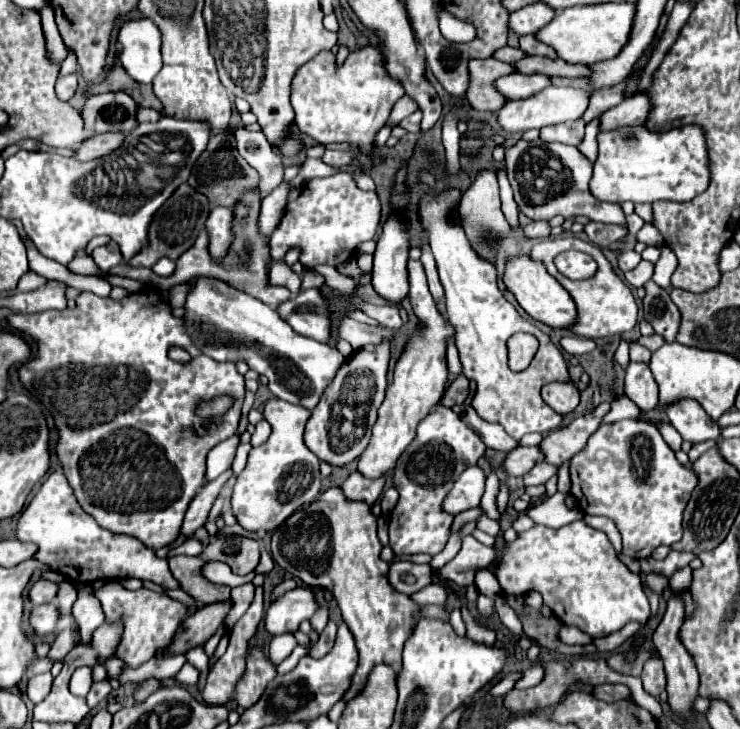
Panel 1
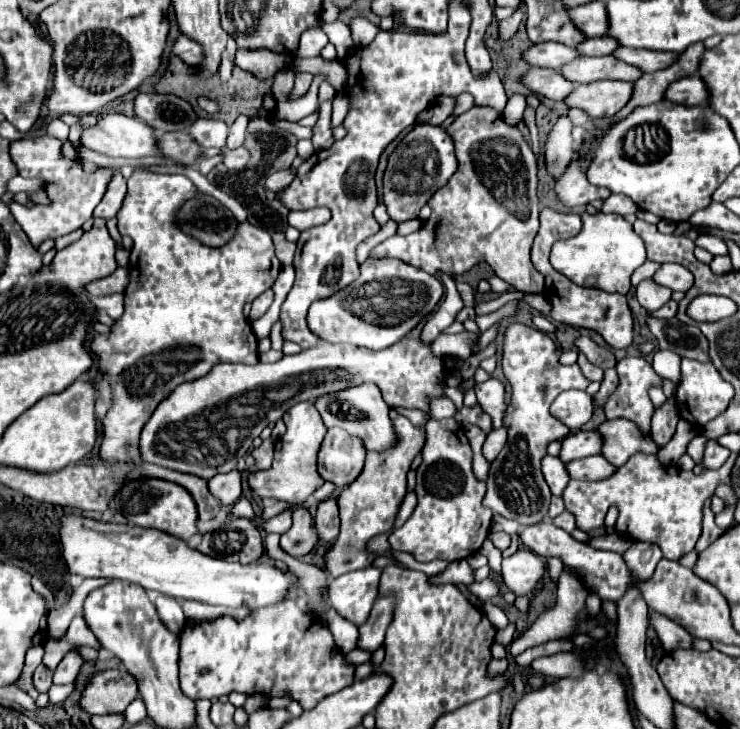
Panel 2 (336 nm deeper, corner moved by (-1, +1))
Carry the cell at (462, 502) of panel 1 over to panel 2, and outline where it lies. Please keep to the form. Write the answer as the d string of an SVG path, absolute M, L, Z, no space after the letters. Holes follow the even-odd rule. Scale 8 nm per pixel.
M507 427L493 429L493 431L487 435L487 441L485 441L485 445L483 445L483 455L487 457L489 463L499 455L499 451L503 449L505 443L507 443Z

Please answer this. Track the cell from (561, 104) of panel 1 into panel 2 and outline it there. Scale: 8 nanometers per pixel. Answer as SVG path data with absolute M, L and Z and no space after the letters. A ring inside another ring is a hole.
M595 81L595 83L583 83L571 93L571 97L565 99L569 107L579 107L589 113L591 119L597 117L611 117L617 111L621 111L627 101L633 95L635 83L629 81Z

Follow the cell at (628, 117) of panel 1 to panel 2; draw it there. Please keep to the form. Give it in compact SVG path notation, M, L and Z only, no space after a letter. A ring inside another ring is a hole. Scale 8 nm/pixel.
M689 75L671 85L665 95L667 101L683 103L683 105L701 105L709 101L709 91L705 81L699 75Z

